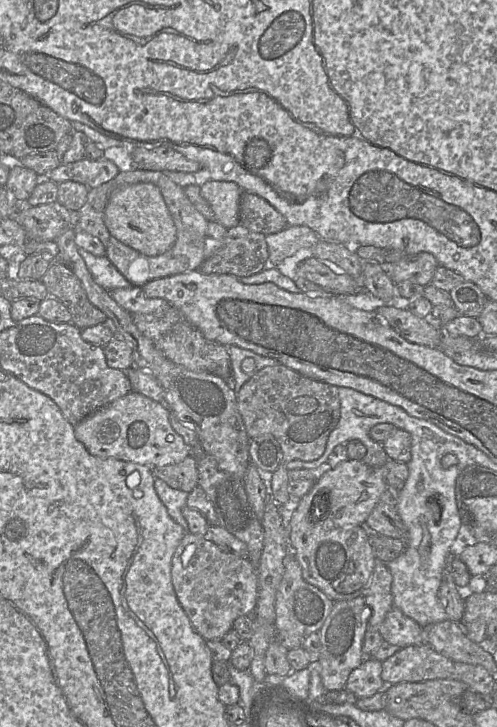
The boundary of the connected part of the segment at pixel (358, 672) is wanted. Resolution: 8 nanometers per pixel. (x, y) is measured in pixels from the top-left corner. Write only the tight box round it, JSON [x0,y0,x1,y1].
[345,657,387,698]

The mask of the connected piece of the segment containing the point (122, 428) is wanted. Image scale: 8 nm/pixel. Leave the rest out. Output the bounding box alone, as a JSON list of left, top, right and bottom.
[74,391,191,468]

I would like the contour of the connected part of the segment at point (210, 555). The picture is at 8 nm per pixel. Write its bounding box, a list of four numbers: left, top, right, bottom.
[171,533,258,641]

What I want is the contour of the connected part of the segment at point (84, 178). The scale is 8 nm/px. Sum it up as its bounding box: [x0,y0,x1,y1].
[44,158,120,189]

